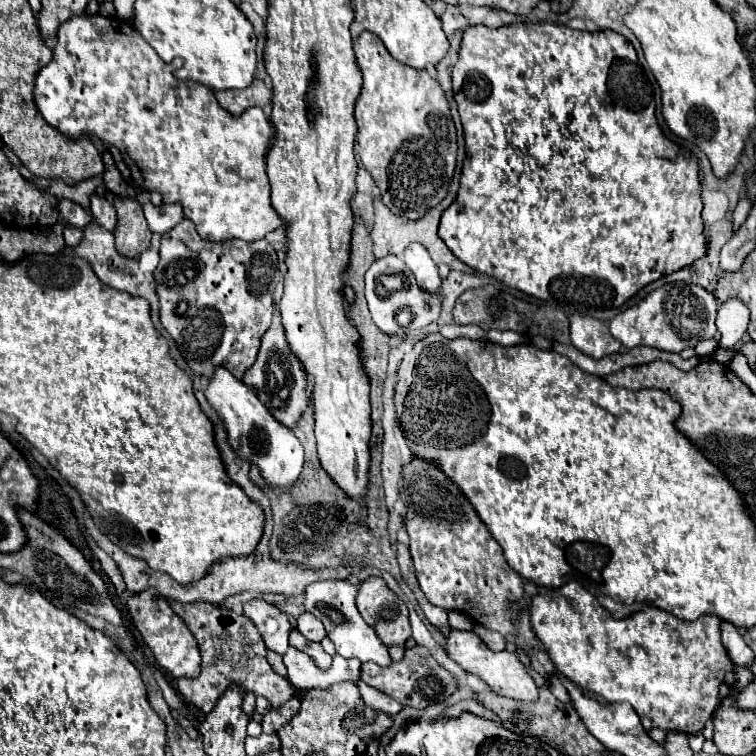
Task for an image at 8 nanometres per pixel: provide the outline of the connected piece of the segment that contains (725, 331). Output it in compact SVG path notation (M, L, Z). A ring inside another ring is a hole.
M728 300L720 306L718 318L716 318L716 326L722 334L718 342L718 350L734 348L734 344L742 338L742 334L748 328L748 318L750 318L750 312L740 300Z

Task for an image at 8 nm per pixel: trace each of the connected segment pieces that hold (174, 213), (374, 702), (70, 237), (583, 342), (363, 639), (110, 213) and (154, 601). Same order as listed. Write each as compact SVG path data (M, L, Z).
M140 190L140 192L136 194L136 198L138 198L138 202L140 202L142 208L144 208L144 216L146 216L146 220L148 220L150 230L156 232L156 234L164 234L166 230L174 228L174 226L184 218L180 206L174 206L174 204L170 204L170 206L158 206L158 208L152 206L150 196L148 196L144 190Z
M358 680L356 686L358 686L360 696L362 696L362 700L364 700L366 706L370 706L370 708L374 708L374 710L382 710L382 712L386 712L388 716L396 716L396 714L402 710L402 706L400 706L394 698L390 698L388 694L384 694L384 692L372 688L372 686L368 686L366 682Z
M64 226L64 240L66 240L66 246L78 246L78 242L82 240L82 230Z
M574 314L570 318L572 344L590 358L604 358L620 350L620 342L612 338L608 324L590 316Z
M324 580L324 582L314 582L306 588L304 592L304 612L314 614L326 628L328 638L334 642L336 652L342 654L344 658L358 658L360 662L376 662L380 666L390 666L392 660L388 656L388 648L376 638L374 630L362 620L356 604L356 586L350 584L348 580Z
M92 196L90 200L90 212L92 212L92 218L94 218L94 224L102 226L104 230L114 230L116 228L116 210L114 206L106 200L106 198L100 198L100 196Z
M146 588L140 594L134 594L128 598L128 612L136 626L136 630L142 634L144 642L152 650L156 662L174 678L194 678L200 674L200 652L196 638L184 624L184 620L170 608L168 600L154 588Z

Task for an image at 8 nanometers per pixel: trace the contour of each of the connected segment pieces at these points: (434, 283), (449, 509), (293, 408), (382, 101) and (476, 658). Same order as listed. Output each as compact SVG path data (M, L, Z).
M412 244L406 252L404 252L404 262L406 266L412 270L420 290L430 292L430 294L438 294L442 280L438 276L438 266L434 264L434 260L430 258L428 250L420 244Z
M412 458L412 464L404 470L400 498L406 502L404 522L406 522L406 530L410 536L410 554L414 560L416 578L420 582L420 588L426 594L426 598L434 606L440 606L446 610L456 608L456 610L466 612L476 622L484 624L486 628L498 630L502 636L516 634L516 638L526 640L526 646L544 650L540 646L540 642L536 640L532 626L530 626L530 614L528 614L528 608L524 602L524 590L522 590L520 576L506 564L498 542L494 542L490 532L486 532L486 526L478 518L478 514L474 512L470 502L466 502L466 498L462 498L462 492L432 462Z
M274 310L270 330L262 336L262 346L260 346L260 352L258 352L254 366L250 370L246 370L246 374L244 374L244 384L256 390L256 396L260 398L260 402L286 428L294 428L296 422L302 418L302 412L308 406L306 374L302 374L302 368L298 366L298 360L294 358L294 354L284 338L278 310Z
M364 30L356 38L354 54L364 78L362 92L354 108L354 118L358 124L358 158L364 164L364 168L372 174L376 186L380 188L382 202L394 214L410 220L422 218L422 214L426 214L430 206L436 206L446 196L456 166L456 128L450 116L450 106L446 102L444 90L426 70L414 70L412 66L406 66L390 58L390 52L382 46L382 40L372 32Z
M452 630L448 636L448 644L446 650L450 654L450 658L454 662L458 662L466 672L482 678L492 692L512 698L512 700L520 700L520 702L536 702L538 700L538 688L532 680L532 676L528 674L526 666L518 660L516 652L492 652L472 630Z

